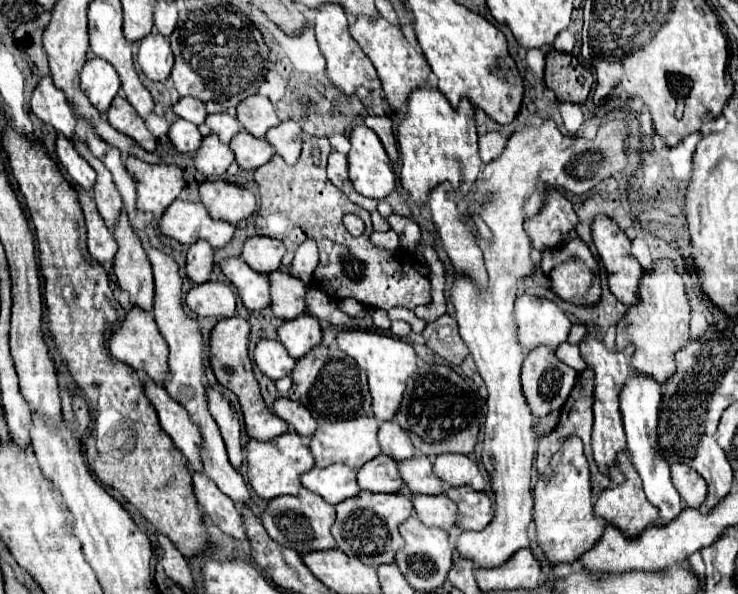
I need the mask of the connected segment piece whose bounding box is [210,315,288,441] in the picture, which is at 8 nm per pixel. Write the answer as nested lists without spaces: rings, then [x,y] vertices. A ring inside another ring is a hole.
[[[234,315],[234,317],[218,321],[216,327],[210,333],[210,365],[214,369],[214,375],[216,375],[218,383],[222,387],[230,389],[238,397],[242,413],[244,413],[246,433],[250,435],[250,439],[272,441],[274,437],[286,433],[288,425],[286,425],[284,419],[274,415],[274,411],[264,403],[264,399],[260,395],[260,387],[258,387],[258,381],[254,377],[252,363],[248,359],[248,337],[250,337],[248,319],[244,319],[240,315]]]

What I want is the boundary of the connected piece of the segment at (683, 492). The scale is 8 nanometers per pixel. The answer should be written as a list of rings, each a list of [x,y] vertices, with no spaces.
[[[684,463],[670,465],[672,483],[688,507],[700,507],[706,499],[706,481]]]

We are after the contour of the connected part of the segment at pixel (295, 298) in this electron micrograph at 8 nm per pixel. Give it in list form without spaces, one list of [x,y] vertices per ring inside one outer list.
[[[286,269],[274,271],[270,277],[270,295],[272,295],[272,311],[276,317],[290,321],[296,315],[306,311],[306,285],[292,277]]]

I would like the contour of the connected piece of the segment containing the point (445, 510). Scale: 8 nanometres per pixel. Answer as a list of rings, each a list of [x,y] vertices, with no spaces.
[[[414,495],[412,497],[414,509],[418,519],[428,525],[428,527],[438,527],[444,531],[450,531],[452,527],[456,527],[456,515],[458,509],[454,507],[454,503],[446,497],[446,495]]]

